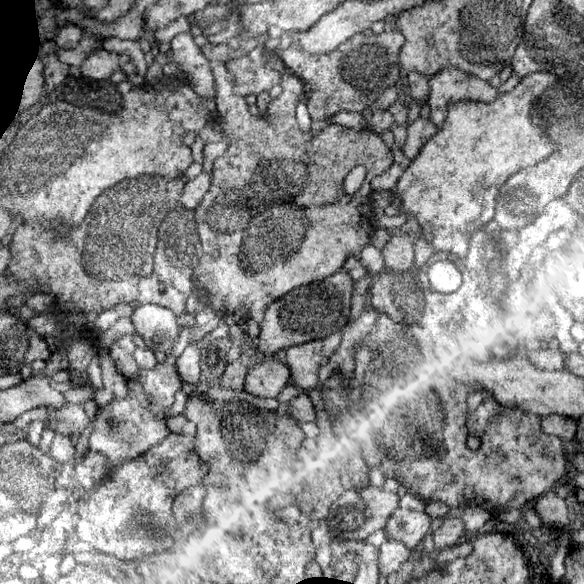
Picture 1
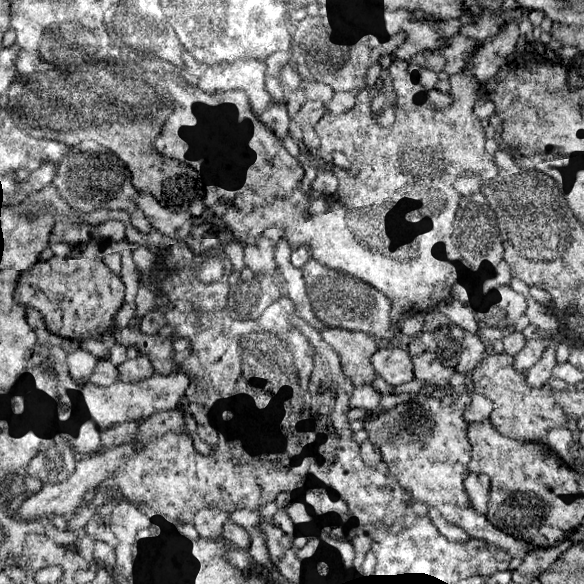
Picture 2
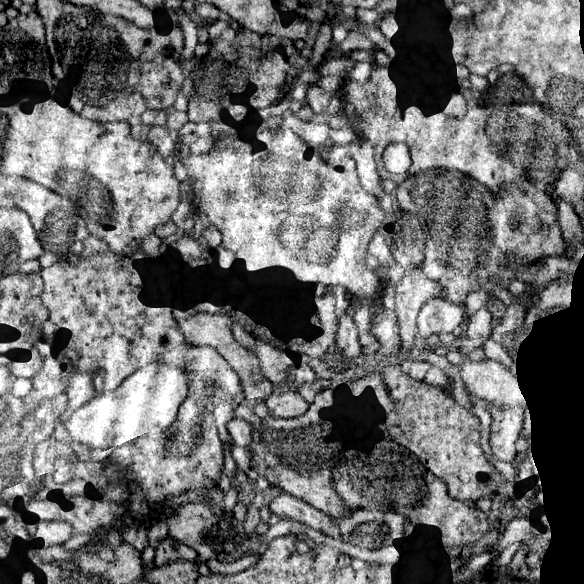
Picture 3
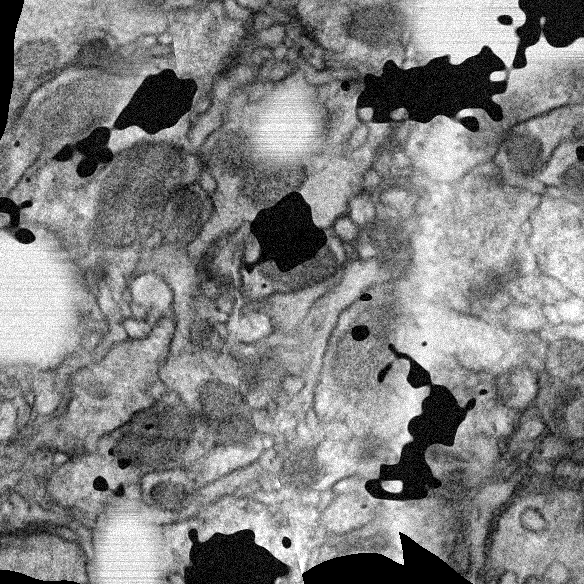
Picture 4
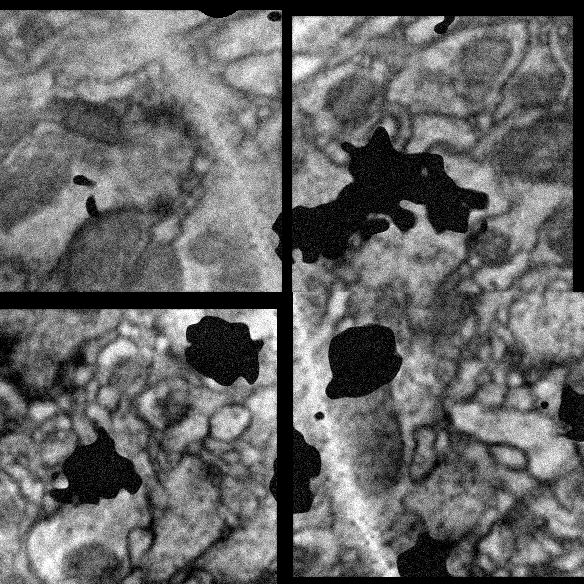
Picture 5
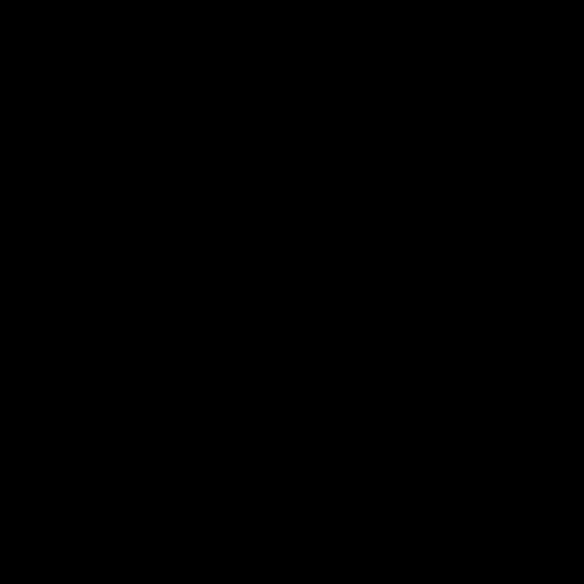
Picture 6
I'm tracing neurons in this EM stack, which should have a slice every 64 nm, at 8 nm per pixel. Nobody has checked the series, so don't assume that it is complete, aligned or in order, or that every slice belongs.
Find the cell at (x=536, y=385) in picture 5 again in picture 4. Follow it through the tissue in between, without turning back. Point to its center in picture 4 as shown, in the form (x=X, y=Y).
(x=571, y=311)

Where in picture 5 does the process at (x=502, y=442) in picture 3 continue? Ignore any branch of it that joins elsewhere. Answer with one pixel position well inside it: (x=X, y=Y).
(x=34, y=489)

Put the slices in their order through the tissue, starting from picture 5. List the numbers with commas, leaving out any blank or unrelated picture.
5, 2, 1, 4, 3

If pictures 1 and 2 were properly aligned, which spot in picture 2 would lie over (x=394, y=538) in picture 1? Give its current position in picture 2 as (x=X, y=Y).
(x=284, y=540)

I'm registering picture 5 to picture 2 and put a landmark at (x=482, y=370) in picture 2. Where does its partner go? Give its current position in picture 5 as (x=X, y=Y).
(x=140, y=424)

